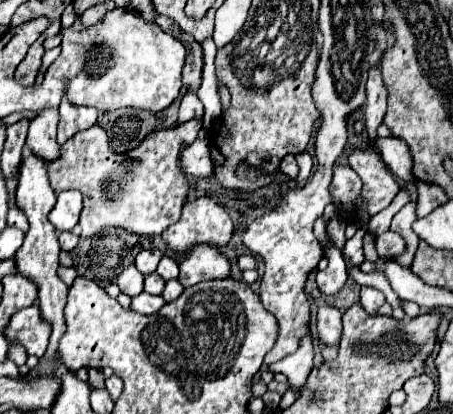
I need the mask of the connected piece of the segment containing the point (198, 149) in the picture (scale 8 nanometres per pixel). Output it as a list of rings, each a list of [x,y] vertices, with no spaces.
[[[202,127],[196,141],[192,145],[184,147],[184,151],[180,155],[182,169],[194,177],[212,177],[214,175],[214,163],[212,163],[210,147],[208,147],[208,131],[210,129]]]

